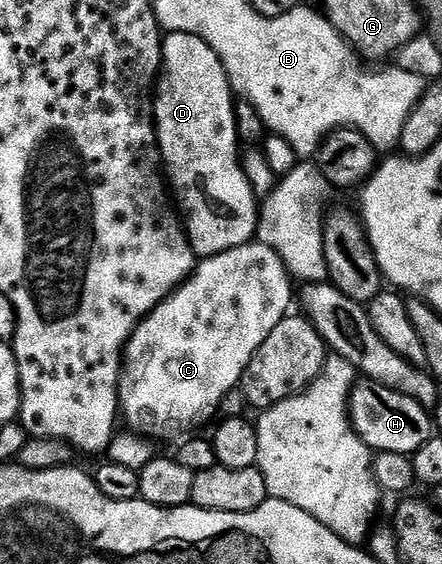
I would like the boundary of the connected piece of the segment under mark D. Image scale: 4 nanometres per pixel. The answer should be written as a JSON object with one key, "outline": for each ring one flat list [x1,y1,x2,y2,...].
{"outline":[[168,33,161,46,161,63,163,71,155,88,155,123,163,168,168,183,175,189,175,200,180,211,189,212,189,217,184,217,183,227,193,247,194,257,218,256,250,243,257,234,259,215,259,199,242,168,242,157,239,152,237,154,239,139,234,112,235,93,215,50,211,50,211,46,207,46,207,42,195,34]]}

